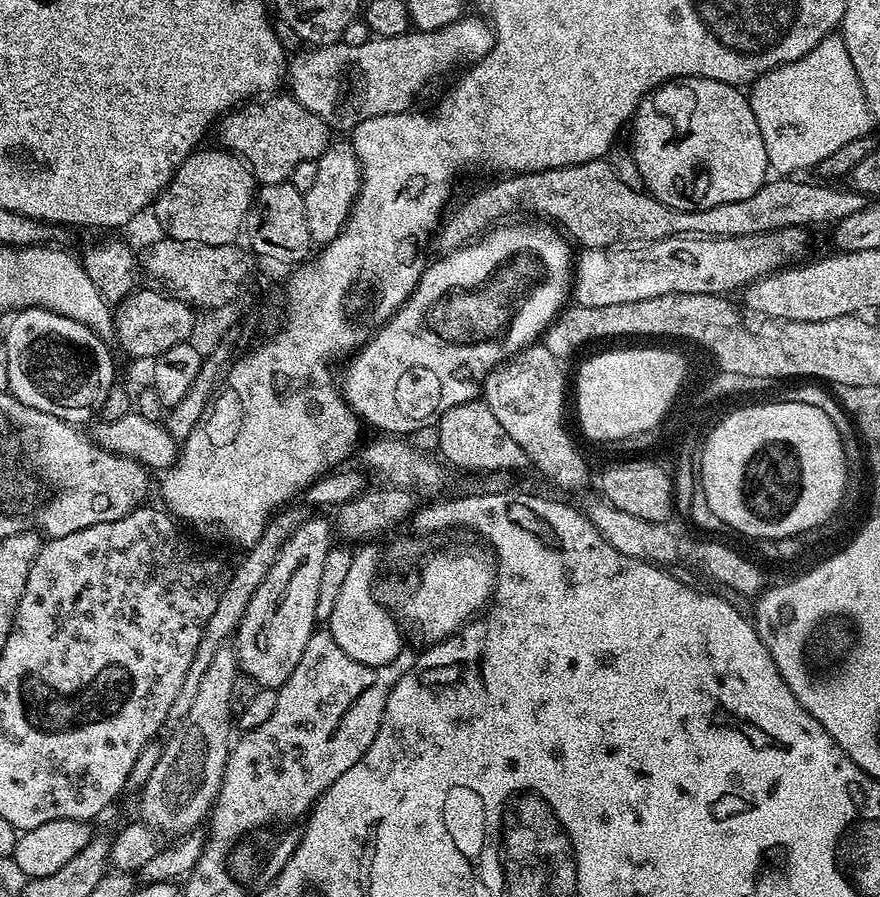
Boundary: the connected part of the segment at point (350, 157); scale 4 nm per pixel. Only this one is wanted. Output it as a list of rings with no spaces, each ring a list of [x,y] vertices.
[[[347,139],[329,143],[328,149],[316,161],[318,179],[308,192],[304,193],[306,224],[310,226],[313,245],[328,244],[344,229],[344,223],[352,212],[352,204],[360,195],[362,169],[356,150]]]

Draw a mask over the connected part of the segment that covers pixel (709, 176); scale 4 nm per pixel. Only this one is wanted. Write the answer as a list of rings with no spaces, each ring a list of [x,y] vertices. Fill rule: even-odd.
[[[685,76],[653,88],[641,100],[636,108],[636,115],[630,124],[630,129],[632,128],[630,147],[634,162],[638,162],[638,174],[642,174],[645,189],[655,200],[661,200],[666,206],[677,208],[683,212],[706,210],[710,206],[718,206],[722,203],[738,202],[742,198],[750,198],[769,179],[770,169],[766,158],[766,142],[762,142],[762,130],[758,130],[758,118],[754,118],[751,99],[745,93],[743,96],[740,92],[743,91],[734,84],[723,84],[717,80],[707,80],[701,76]]]

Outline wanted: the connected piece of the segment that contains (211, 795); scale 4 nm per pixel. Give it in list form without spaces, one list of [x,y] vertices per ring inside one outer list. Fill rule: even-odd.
[[[228,646],[218,650],[214,662],[207,667],[206,674],[199,683],[198,694],[195,695],[189,712],[179,721],[177,728],[180,729],[169,738],[168,745],[163,745],[158,762],[139,793],[139,819],[153,832],[165,832],[168,836],[174,836],[172,838],[185,837],[188,833],[197,831],[211,813],[216,795],[220,792],[230,741],[233,739],[232,691],[237,675],[235,651]]]

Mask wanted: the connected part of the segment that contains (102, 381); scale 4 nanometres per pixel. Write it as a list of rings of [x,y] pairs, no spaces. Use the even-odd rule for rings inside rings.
[[[26,308],[12,318],[8,333],[2,336],[10,364],[8,391],[18,402],[77,426],[83,425],[83,420],[91,421],[114,385],[112,356],[100,341],[103,339],[82,322],[45,308]]]

